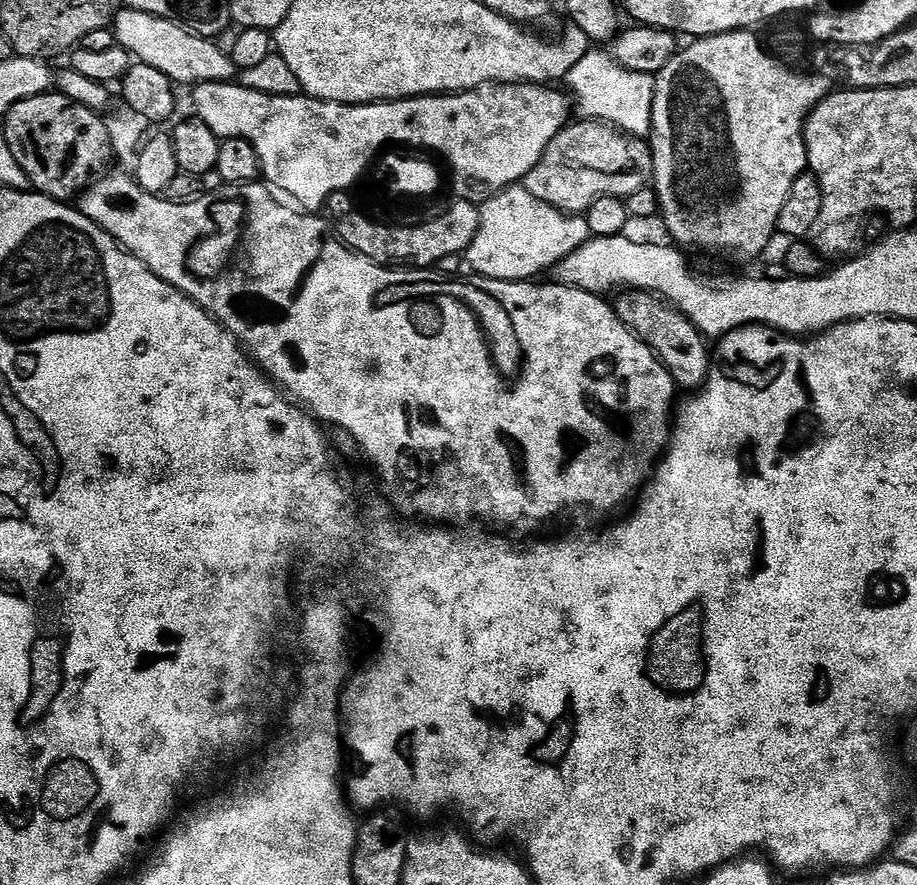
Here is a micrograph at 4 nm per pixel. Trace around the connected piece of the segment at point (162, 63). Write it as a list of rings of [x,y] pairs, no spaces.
[[[121,7],[114,16],[116,43],[126,49],[139,63],[162,70],[177,86],[195,86],[206,82],[229,82],[238,69],[231,55],[216,45],[215,39],[200,36],[174,20],[167,20],[142,10]]]

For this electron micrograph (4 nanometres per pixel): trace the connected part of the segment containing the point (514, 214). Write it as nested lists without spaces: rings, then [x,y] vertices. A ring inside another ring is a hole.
[[[513,186],[489,195],[485,204],[479,205],[480,225],[474,242],[468,247],[466,259],[477,277],[485,280],[519,280],[531,281],[539,272],[547,273],[556,264],[561,263],[568,255],[574,254],[590,239],[587,219],[580,214],[559,212],[546,202],[538,202],[530,190],[523,186]]]

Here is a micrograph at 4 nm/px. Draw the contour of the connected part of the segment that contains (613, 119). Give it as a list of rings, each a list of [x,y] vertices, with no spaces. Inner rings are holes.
[[[600,48],[588,51],[568,75],[572,104],[579,119],[599,120],[619,131],[641,138],[651,133],[656,77],[626,70],[611,53]]]

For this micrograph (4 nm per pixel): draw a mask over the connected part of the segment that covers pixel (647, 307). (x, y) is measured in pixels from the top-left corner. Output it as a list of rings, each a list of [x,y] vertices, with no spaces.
[[[637,293],[636,300],[622,300],[616,304],[616,312],[619,314],[619,318],[629,329],[644,344],[650,346],[652,352],[656,353],[656,356],[661,362],[668,368],[668,372],[671,374],[673,380],[681,389],[688,389],[689,392],[697,391],[701,389],[708,380],[708,377],[712,371],[712,354],[711,351],[707,350],[707,341],[703,336],[703,333],[697,330],[695,326],[690,322],[688,318],[677,312],[670,304],[658,299],[651,293]]]

